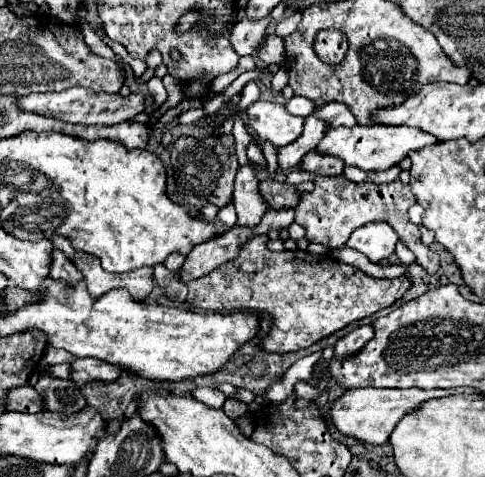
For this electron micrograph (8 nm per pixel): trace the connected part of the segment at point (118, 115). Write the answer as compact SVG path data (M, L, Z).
M69 87L59 93L49 93L49 95L25 95L17 97L17 109L29 111L29 113L39 113L43 117L53 117L61 119L65 123L75 123L75 125L115 125L123 123L127 119L133 119L137 113L145 109L145 99L143 95L107 95L107 93L93 93L91 89L85 87Z

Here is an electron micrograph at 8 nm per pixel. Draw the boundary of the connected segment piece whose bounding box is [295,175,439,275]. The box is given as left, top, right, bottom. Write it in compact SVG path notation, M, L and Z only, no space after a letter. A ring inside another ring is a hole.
M317 177L315 189L307 195L301 195L299 205L295 207L295 221L307 229L307 241L321 243L327 249L341 249L349 235L371 221L385 221L389 223L399 239L415 253L417 263L429 273L435 275L439 269L439 255L421 243L419 227L409 221L407 209L415 203L415 195L411 193L411 187L399 179L393 183L353 183L339 177Z

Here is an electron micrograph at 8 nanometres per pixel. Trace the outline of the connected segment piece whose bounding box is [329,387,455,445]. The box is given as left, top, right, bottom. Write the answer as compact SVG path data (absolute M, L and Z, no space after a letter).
M413 387L413 389L349 389L345 391L345 395L337 397L331 407L329 407L329 415L331 415L331 421L333 425L337 427L337 431L341 431L343 435L349 435L349 437L355 437L363 443L371 443L371 445L383 445L387 443L391 431L395 429L397 421L409 413L411 409L419 407L419 403L427 401L427 399L441 399L441 397L447 397L447 395L453 395L455 391L449 389L419 389L419 387Z

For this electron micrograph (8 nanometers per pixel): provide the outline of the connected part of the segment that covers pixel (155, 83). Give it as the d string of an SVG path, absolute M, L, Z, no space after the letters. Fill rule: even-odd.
M153 77L153 79L147 83L147 87L149 87L149 93L151 93L151 97L153 97L153 105L155 105L153 113L157 113L157 111L161 109L161 105L167 101L167 91L165 91L163 81L161 81L159 77Z

